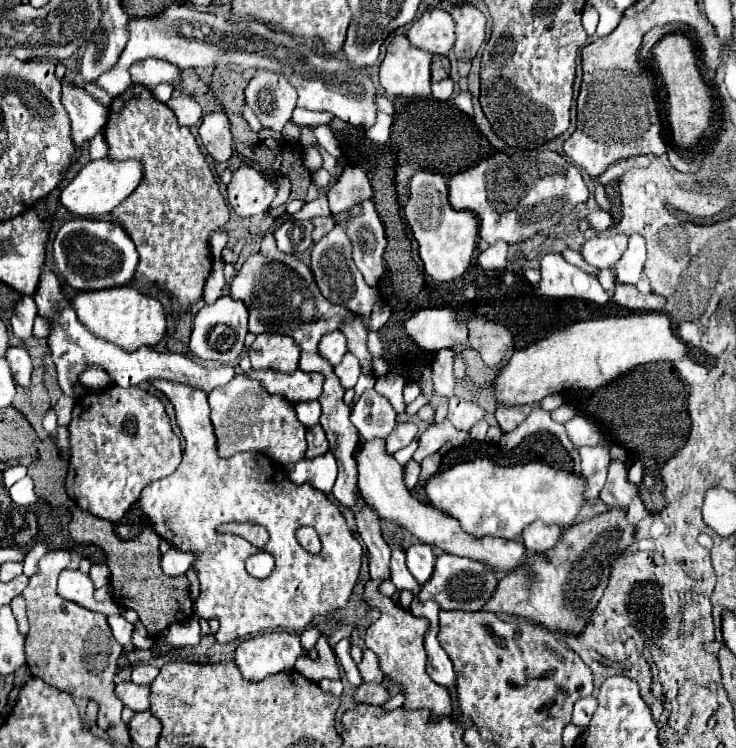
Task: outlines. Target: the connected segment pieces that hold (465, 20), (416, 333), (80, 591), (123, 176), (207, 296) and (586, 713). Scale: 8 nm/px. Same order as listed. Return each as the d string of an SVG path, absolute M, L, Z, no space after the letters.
M459 6L451 12L457 28L455 40L455 58L459 62L471 62L485 40L485 16L475 6Z
M445 308L419 310L403 326L407 334L415 340L415 344L427 352L455 352L457 346L469 342L467 322L459 320L457 316L453 316L451 310Z
M63 570L59 574L59 584L57 584L57 592L61 598L65 600L71 600L71 602L77 602L89 610L97 610L97 612L103 612L107 616L113 616L113 614L119 614L119 606L113 602L113 600L107 600L107 602L95 602L93 598L93 582L89 580L87 574L81 574L79 570Z
M105 158L91 160L61 190L59 202L67 208L67 212L71 212L75 216L105 216L137 188L141 178L143 178L143 170L137 160L123 160L123 162L113 162L113 160L105 160Z
M213 260L213 270L211 276L205 282L205 292L203 292L203 300L207 304L211 304L213 300L217 300L221 296L221 290L225 286L225 278L223 278L223 260Z
M591 695L586 698L581 698L575 702L575 708L573 708L573 724L583 732L587 728L587 724L591 722L591 716L597 708L596 697Z

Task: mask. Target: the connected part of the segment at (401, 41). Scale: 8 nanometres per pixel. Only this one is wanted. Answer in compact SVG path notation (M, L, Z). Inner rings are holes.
M395 36L381 62L379 82L389 96L427 98L431 96L429 64L431 54L411 46L405 36Z

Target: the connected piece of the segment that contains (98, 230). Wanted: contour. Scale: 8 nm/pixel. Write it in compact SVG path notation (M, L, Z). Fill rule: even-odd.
M75 218L65 222L53 240L53 264L63 284L75 290L105 290L129 284L139 254L117 222Z

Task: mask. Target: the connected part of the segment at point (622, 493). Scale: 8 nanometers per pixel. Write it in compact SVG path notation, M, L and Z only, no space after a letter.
M611 460L607 470L607 482L599 494L599 498L607 506L627 508L631 498L637 494L637 486L627 480L627 466L621 460Z

